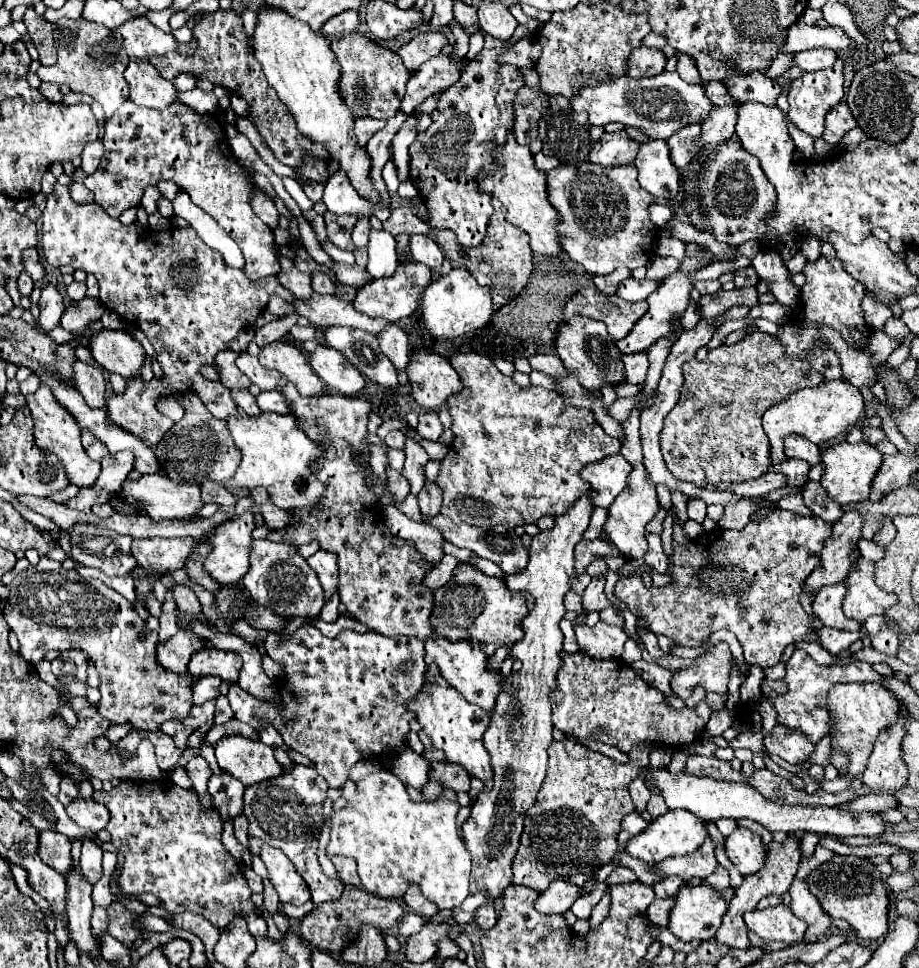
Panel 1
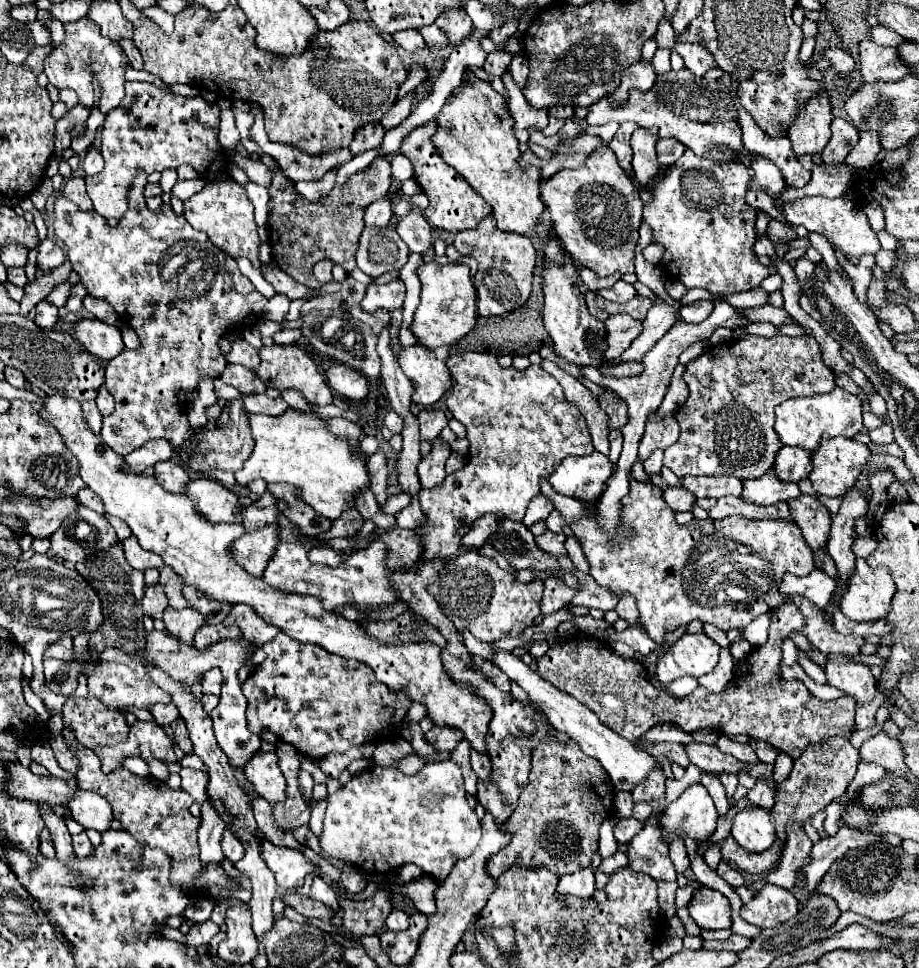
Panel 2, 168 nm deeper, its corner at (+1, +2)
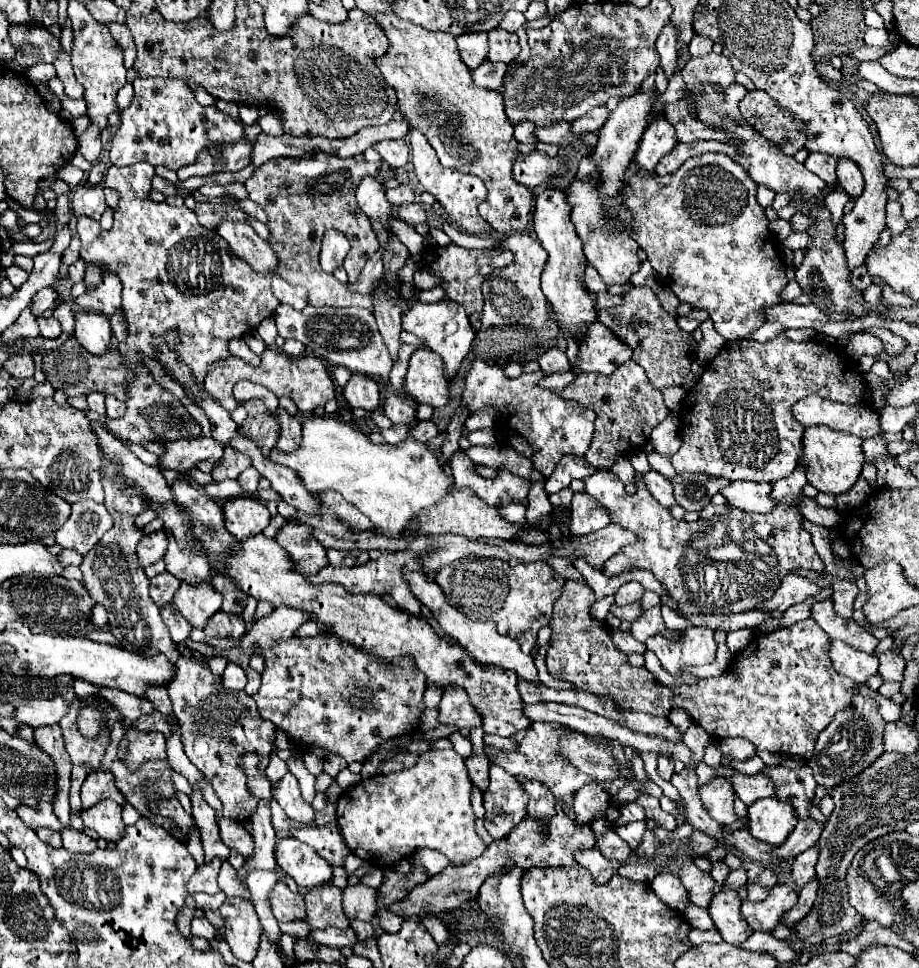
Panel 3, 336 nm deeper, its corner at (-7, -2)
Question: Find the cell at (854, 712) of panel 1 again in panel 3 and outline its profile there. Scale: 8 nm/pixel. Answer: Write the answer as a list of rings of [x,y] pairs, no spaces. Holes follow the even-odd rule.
[[[838,639],[832,641],[830,657],[832,657],[832,665],[834,665],[836,673],[840,673],[860,685],[878,673],[876,655],[860,653],[860,651],[852,649],[850,645],[846,645],[844,641],[838,641]]]

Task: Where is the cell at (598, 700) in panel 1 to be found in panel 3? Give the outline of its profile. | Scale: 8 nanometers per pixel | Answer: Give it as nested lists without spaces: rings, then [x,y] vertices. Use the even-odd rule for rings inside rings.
[[[568,581],[564,585],[564,591],[554,605],[554,615],[550,621],[552,637],[550,637],[550,649],[546,653],[546,665],[548,665],[548,673],[554,679],[572,683],[576,691],[594,693],[596,697],[612,697],[618,711],[642,711],[654,717],[668,717],[668,713],[678,707],[678,709],[684,709],[712,739],[742,737],[754,743],[754,747],[760,751],[766,749],[770,753],[782,753],[782,755],[786,753],[786,755],[798,755],[802,759],[808,759],[812,755],[816,737],[828,727],[836,711],[846,709],[850,705],[850,699],[854,695],[852,687],[856,683],[848,681],[846,677],[840,677],[832,669],[830,637],[818,627],[814,619],[798,621],[788,629],[778,629],[764,637],[760,635],[752,637],[748,647],[734,657],[738,661],[734,661],[718,677],[710,677],[690,687],[688,685],[666,687],[666,685],[660,685],[646,667],[632,667],[628,663],[628,657],[614,647],[614,643],[608,637],[606,625],[600,621],[594,621],[588,615],[590,605],[594,601],[596,601],[594,593],[590,591],[586,583]]]

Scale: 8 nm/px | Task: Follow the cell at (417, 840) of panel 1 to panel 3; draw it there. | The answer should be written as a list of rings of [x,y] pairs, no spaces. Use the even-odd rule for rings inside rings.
[[[454,749],[428,751],[418,757],[416,765],[388,775],[372,775],[358,785],[342,791],[336,809],[338,829],[354,855],[378,869],[394,869],[402,859],[412,857],[420,849],[436,849],[450,859],[452,865],[468,865],[486,849],[482,837],[474,829],[474,811],[470,805],[472,781],[464,759]]]

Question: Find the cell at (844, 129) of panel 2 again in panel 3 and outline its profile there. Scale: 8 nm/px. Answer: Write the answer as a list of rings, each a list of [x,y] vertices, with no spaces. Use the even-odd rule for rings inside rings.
[[[838,159],[836,177],[838,177],[838,185],[844,187],[844,191],[850,193],[854,199],[862,195],[864,177],[862,177],[860,167],[854,161],[850,161],[850,159]]]

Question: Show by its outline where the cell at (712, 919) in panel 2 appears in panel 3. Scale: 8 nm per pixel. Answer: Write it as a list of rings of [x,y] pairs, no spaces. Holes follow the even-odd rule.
[[[722,891],[718,893],[712,903],[710,903],[710,917],[716,925],[716,929],[720,931],[722,939],[730,945],[740,945],[742,941],[746,941],[752,935],[752,927],[744,921],[742,913],[740,913],[740,897],[736,891]]]

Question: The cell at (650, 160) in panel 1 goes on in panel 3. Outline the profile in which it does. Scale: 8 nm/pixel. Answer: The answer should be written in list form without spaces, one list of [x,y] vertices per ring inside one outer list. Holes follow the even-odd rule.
[[[658,117],[656,121],[652,121],[644,135],[642,135],[642,141],[640,141],[640,147],[636,151],[636,161],[642,169],[646,171],[654,171],[654,167],[658,165],[658,161],[668,155],[674,145],[676,145],[676,133],[674,133],[674,127],[664,119],[664,117]]]

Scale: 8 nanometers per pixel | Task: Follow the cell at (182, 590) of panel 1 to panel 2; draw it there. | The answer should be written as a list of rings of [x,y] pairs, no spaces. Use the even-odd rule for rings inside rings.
[[[184,585],[184,597],[190,607],[198,609],[204,615],[208,625],[222,623],[228,617],[230,609],[234,607],[234,605],[228,605],[228,601],[212,601],[210,597],[200,597],[200,591],[192,589],[192,585]]]

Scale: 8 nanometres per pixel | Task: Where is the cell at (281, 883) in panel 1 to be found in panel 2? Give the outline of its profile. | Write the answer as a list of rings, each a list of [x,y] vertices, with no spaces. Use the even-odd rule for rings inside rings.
[[[262,839],[260,843],[260,857],[266,861],[268,869],[276,875],[276,883],[282,889],[302,887],[304,877],[316,871],[316,867],[304,857],[300,849],[278,847],[268,839]]]

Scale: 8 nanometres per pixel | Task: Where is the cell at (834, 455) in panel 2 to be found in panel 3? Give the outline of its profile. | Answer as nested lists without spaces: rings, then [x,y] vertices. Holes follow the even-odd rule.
[[[818,425],[804,431],[802,445],[804,445],[802,461],[806,463],[806,477],[812,487],[816,487],[822,493],[832,493],[832,495],[840,495],[852,489],[864,465],[864,451],[862,451],[860,437],[852,437],[850,433],[840,433],[836,429]]]

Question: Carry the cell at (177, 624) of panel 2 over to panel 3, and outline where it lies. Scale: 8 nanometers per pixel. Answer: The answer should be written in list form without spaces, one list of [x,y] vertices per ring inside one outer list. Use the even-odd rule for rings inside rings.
[[[208,581],[196,587],[182,583],[172,599],[172,605],[192,625],[192,629],[204,629],[208,619],[220,611],[222,597],[212,589],[212,585],[208,585]]]

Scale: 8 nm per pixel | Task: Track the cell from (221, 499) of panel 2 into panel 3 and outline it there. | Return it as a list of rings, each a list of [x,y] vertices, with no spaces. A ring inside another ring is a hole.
[[[250,497],[224,499],[218,505],[224,513],[226,529],[234,537],[250,537],[252,533],[260,533],[270,521],[270,511],[266,505]]]

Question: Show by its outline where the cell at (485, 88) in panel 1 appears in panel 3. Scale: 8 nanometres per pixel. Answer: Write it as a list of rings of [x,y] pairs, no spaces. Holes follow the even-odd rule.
[[[412,131],[412,137],[408,133],[408,141],[412,141],[412,165],[416,171],[416,177],[420,181],[420,185],[424,187],[424,191],[432,193],[434,199],[444,207],[444,215],[464,233],[470,235],[488,235],[490,227],[488,221],[480,215],[478,205],[484,201],[484,197],[488,195],[488,189],[484,187],[484,181],[480,177],[474,175],[462,175],[456,173],[454,169],[444,169],[432,149],[432,145],[428,143],[428,139],[420,133],[420,131]]]

